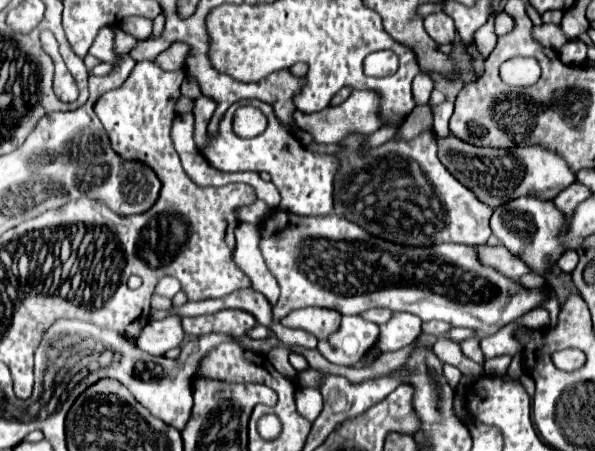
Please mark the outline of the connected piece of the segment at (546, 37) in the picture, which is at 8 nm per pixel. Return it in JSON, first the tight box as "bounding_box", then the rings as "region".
{"bounding_box":[532,24,568,50],"region":[[[560,24],[534,26],[534,32],[532,32],[532,34],[534,34],[536,40],[540,40],[542,46],[550,46],[550,48],[554,48],[554,50],[560,50],[560,48],[568,42],[568,38],[566,38],[566,34],[562,32]]]}

